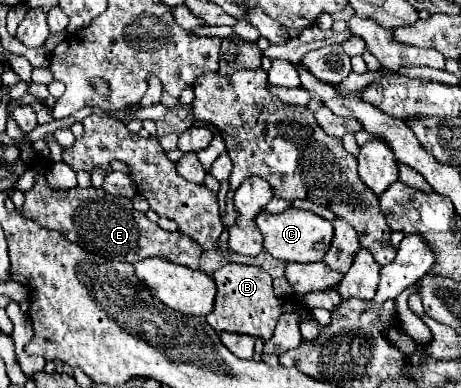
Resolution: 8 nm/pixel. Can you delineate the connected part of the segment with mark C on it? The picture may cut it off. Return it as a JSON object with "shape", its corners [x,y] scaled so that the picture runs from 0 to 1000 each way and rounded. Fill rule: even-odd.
{"shape":[[[620,539],[603,554],[590,554],[581,544],[568,544],[555,559],[555,575],[564,585],[564,595],[573,601],[573,642],[603,673],[616,678],[681,678],[681,673],[698,673],[707,647],[716,642],[716,621],[725,606],[725,585],[716,570],[694,564],[690,554],[659,544],[659,539]]]}

